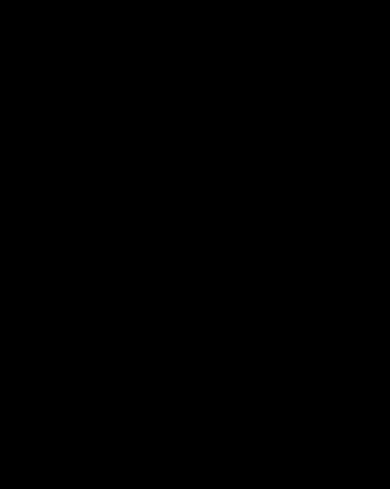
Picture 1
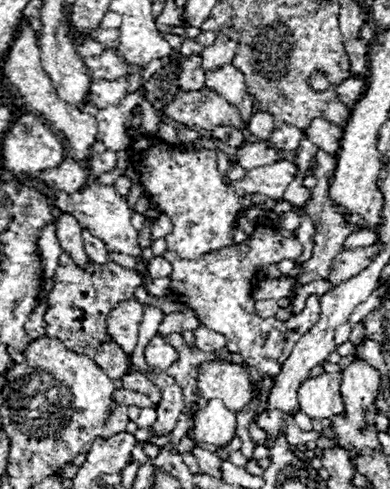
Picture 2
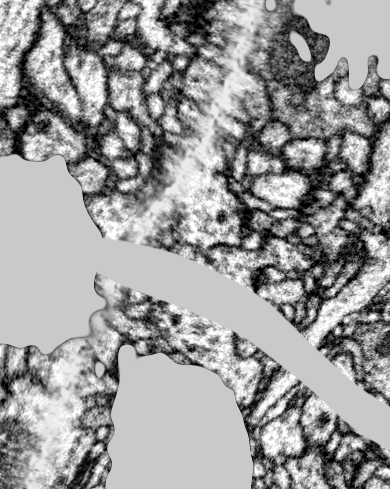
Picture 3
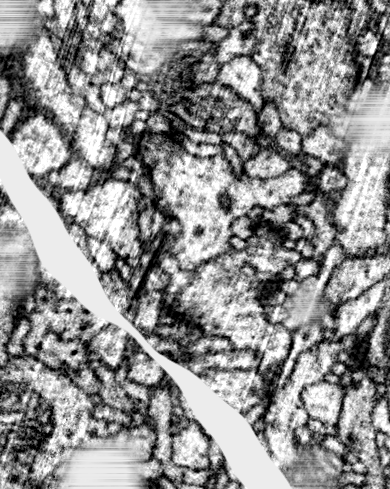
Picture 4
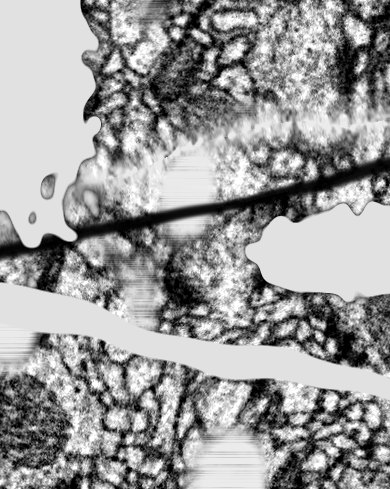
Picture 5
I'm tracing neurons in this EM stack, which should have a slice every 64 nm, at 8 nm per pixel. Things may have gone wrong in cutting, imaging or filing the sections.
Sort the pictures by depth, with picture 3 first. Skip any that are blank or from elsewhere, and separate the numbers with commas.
3, 2, 4, 5

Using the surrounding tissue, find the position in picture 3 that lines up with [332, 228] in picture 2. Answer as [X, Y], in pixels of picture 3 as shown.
[343, 245]

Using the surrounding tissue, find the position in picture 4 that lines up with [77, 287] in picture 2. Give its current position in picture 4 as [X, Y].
[56, 312]

